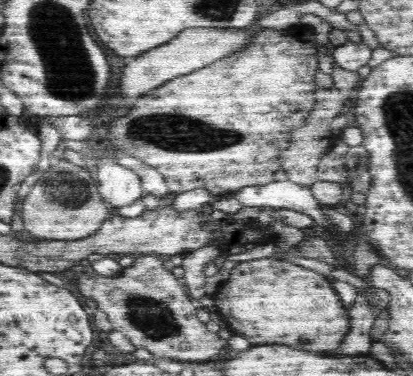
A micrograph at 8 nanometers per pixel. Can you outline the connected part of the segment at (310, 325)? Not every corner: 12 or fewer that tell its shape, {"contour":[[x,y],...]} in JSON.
{"contour":[[239,258],[214,307],[251,343],[337,349],[330,277]]}

